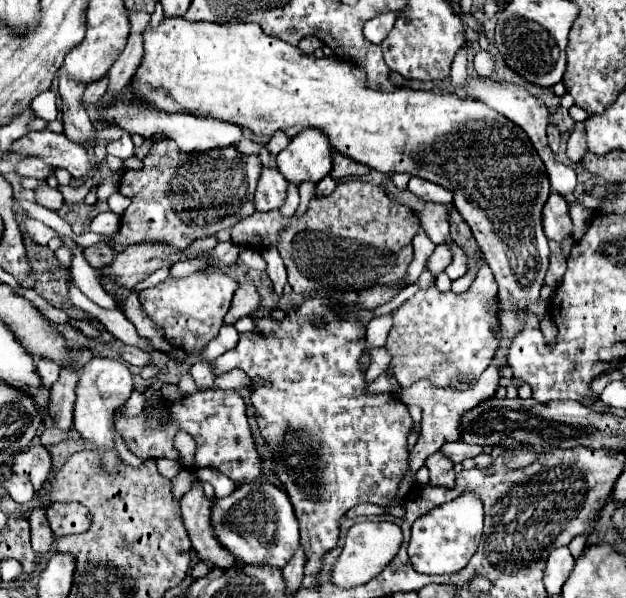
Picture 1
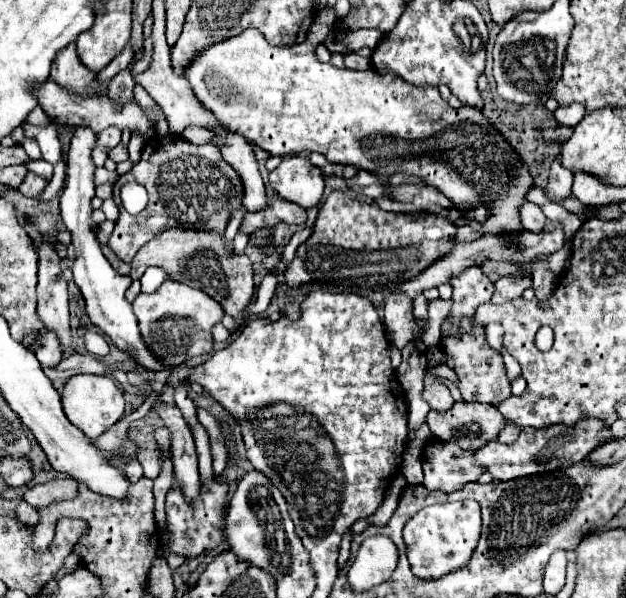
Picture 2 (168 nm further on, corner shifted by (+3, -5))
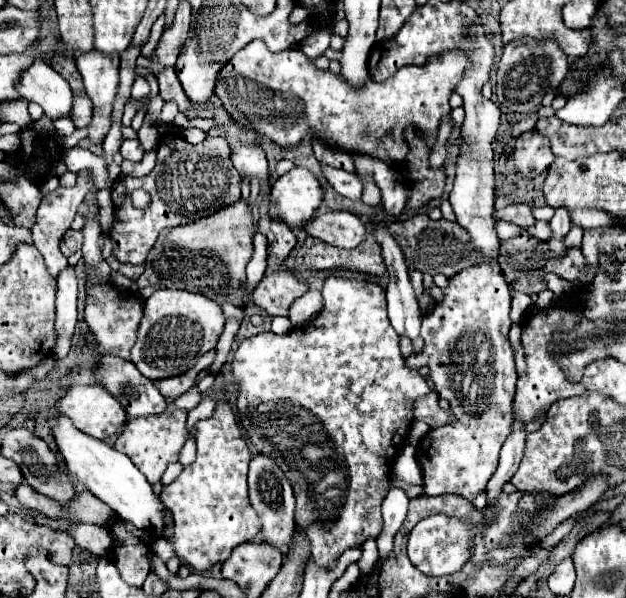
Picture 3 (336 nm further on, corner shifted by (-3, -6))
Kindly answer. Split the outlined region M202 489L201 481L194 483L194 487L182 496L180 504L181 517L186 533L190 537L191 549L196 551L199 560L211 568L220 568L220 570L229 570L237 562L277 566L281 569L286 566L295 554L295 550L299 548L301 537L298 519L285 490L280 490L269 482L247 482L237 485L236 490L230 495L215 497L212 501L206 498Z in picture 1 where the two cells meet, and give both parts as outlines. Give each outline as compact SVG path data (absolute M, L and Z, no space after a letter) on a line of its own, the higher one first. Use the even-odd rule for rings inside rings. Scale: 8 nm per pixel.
M201 481L194 483L194 487L182 496L180 504L181 517L190 537L191 549L196 551L199 560L211 568L229 570L238 561L214 537L210 524L213 501L206 498L202 489Z
M255 481L237 485L226 497L215 497L210 524L214 537L239 563L284 568L301 544L298 519L290 497L275 485Z

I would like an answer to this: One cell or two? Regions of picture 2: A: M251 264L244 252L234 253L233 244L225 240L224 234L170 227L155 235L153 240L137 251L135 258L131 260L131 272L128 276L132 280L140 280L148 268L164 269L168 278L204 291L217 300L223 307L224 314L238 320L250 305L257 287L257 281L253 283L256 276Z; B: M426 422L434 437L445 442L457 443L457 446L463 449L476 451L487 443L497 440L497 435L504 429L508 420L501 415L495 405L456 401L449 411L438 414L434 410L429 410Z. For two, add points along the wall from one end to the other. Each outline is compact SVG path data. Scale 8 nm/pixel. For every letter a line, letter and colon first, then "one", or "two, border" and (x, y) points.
A: one
B: one

